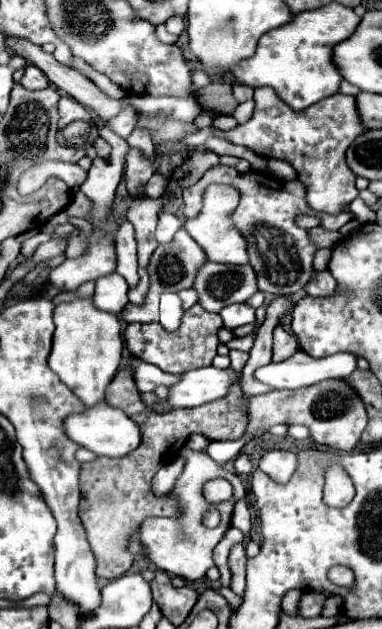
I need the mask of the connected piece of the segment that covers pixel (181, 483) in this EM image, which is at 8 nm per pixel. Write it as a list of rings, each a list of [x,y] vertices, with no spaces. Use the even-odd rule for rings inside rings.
[[[183,447],[179,451],[179,455],[185,459],[185,469],[183,473],[179,475],[179,479],[175,481],[175,487],[171,491],[171,495],[177,499],[177,509],[179,509],[179,515],[177,517],[151,517],[151,519],[145,519],[143,525],[141,525],[141,541],[147,549],[147,557],[163,571],[171,573],[171,575],[179,575],[187,581],[197,581],[197,579],[203,579],[207,569],[211,569],[215,563],[213,563],[213,547],[217,545],[217,541],[221,541],[223,533],[229,529],[231,525],[231,513],[233,513],[233,505],[237,499],[241,499],[245,495],[245,487],[241,483],[241,479],[219,467],[209,455],[205,455],[205,451],[193,451],[189,447]],[[209,479],[227,479],[231,485],[233,485],[233,497],[229,501],[223,501],[223,503],[215,503],[215,507],[221,509],[221,525],[217,529],[207,529],[203,527],[203,513],[213,507],[213,503],[205,501],[203,497],[203,485],[209,481]]]

